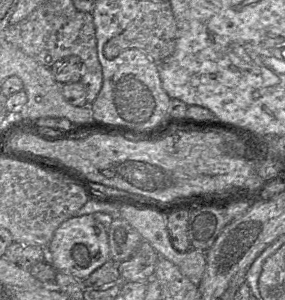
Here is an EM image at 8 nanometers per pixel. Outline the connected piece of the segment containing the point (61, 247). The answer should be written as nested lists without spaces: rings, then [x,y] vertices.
[[[93,214],[76,216],[59,225],[47,246],[46,261],[56,271],[73,275],[78,280],[86,279],[92,272],[110,259],[108,233]]]

